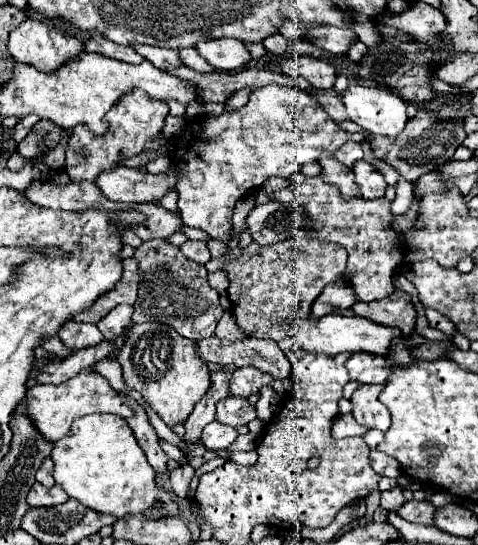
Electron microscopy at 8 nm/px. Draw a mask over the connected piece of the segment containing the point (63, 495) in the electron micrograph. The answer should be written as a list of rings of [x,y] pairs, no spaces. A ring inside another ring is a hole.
[[[35,482],[33,488],[29,490],[27,502],[35,508],[37,506],[57,506],[57,504],[63,504],[67,498],[69,498],[67,492],[59,484],[55,484],[53,488],[45,488],[45,486]]]

